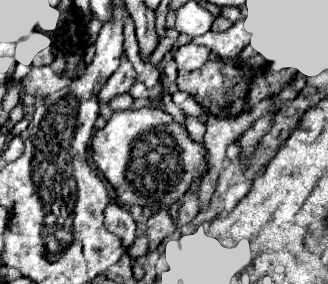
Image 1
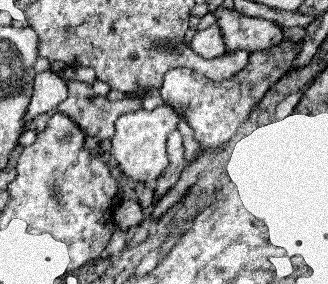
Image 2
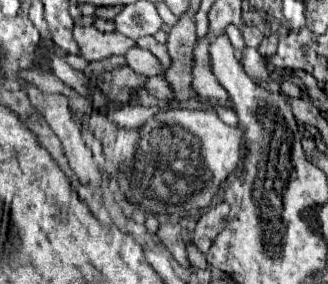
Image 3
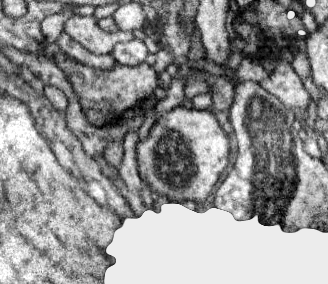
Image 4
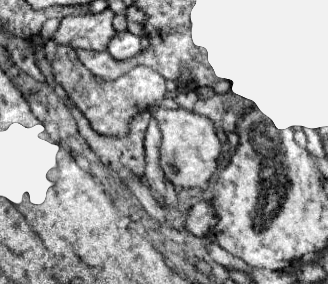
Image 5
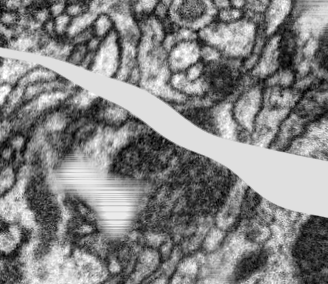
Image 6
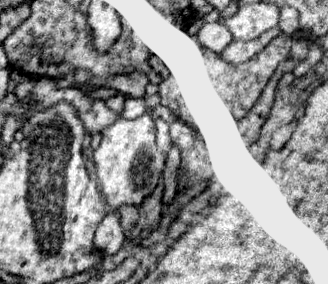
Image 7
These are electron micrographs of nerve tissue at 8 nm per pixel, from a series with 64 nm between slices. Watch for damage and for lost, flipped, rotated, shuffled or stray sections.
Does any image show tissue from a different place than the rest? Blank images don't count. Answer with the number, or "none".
none

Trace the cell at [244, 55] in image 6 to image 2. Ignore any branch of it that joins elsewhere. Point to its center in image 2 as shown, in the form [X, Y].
[240, 33]

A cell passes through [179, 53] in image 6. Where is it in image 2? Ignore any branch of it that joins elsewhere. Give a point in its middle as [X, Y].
[207, 43]

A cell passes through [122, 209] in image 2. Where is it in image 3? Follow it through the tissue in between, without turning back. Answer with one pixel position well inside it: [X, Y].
[209, 225]

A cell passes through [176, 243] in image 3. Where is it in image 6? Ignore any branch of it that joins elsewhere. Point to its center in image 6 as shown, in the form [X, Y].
[149, 261]

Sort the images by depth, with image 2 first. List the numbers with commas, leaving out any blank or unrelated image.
2, 5, 7, 4, 1, 3, 6

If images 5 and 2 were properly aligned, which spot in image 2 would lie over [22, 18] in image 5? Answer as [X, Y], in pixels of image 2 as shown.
[305, 18]

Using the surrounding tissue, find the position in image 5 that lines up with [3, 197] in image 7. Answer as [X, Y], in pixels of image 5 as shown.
[317, 191]

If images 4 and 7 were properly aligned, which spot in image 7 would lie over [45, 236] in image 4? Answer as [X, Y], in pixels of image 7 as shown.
[271, 246]

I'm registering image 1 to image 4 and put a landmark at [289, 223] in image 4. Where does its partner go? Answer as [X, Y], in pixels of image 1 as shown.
[38, 223]

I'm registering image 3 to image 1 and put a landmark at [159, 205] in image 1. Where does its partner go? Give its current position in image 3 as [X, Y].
[168, 205]

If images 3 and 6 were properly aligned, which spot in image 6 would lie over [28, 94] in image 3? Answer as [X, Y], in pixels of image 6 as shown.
[301, 89]

